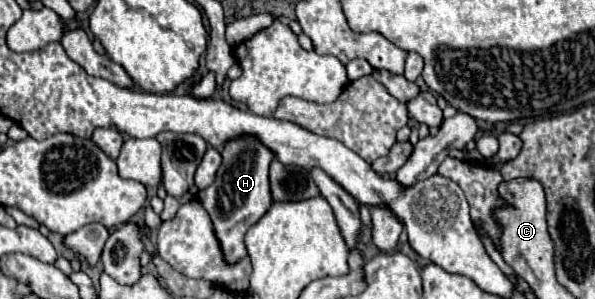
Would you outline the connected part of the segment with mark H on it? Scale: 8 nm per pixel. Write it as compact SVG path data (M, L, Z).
M241 136L241 140L231 140L223 146L223 164L217 172L215 182L199 192L199 200L203 208L209 212L215 236L223 250L223 258L227 264L237 264L247 256L245 248L245 232L269 210L269 164L275 158L269 148L257 144L253 136Z

